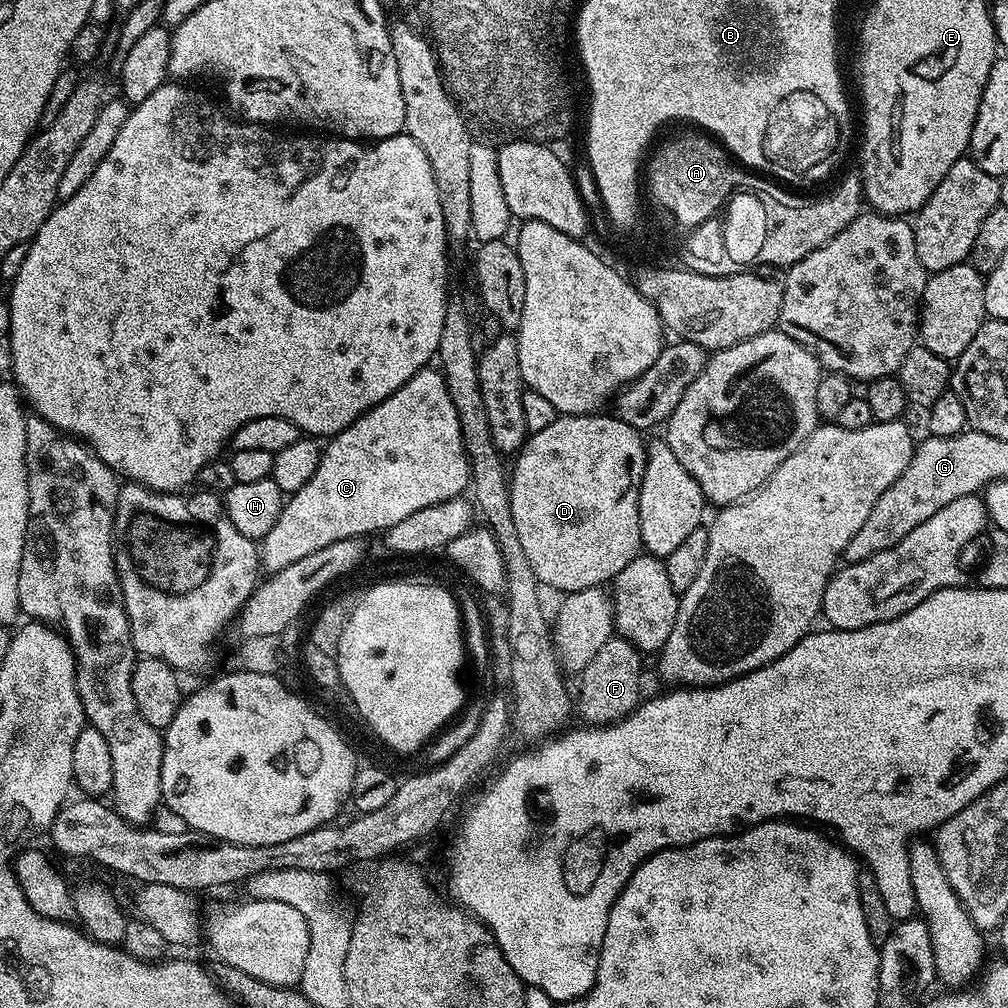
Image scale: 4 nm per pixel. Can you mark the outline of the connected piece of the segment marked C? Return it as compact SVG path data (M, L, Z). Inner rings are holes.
M429 366L327 441L314 478L302 490L287 497L278 522L274 522L274 530L259 545L260 563L273 574L290 566L290 562L298 562L298 558L306 558L306 554L314 554L314 550L322 550L322 546L330 546L330 542L349 540L351 536L364 538L369 535L367 532L383 533L402 522L402 518L410 518L414 510L426 510L426 506L457 499L469 484L469 460L459 415L447 393L444 373Z

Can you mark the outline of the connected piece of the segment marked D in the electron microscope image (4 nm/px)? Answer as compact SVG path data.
M615 414L604 415L557 415L556 420L550 422L550 426L546 426L543 430L538 430L529 435L528 439L524 441L523 448L515 453L514 460L516 460L516 465L513 466L512 464L510 468L510 511L514 516L515 529L518 530L519 541L522 542L522 549L526 554L526 562L530 562L530 570L534 570L537 581L545 589L553 588L554 591L560 592L559 594L607 585L616 579L616 575L619 572L626 570L626 566L630 561L641 555L642 552L640 527L638 526L638 494L640 493L644 467L648 461L646 440L640 437L643 436L641 429L622 422Z

